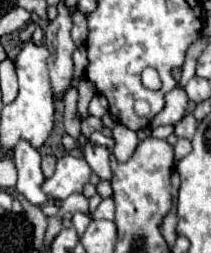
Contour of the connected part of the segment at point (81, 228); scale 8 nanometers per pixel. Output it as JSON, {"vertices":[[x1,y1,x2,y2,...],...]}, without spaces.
{"vertices":[[75,212,73,214,73,226,77,228,77,232,79,232,79,236,85,232,85,228,87,228,87,224,91,222,91,214,87,214,87,212]]}

